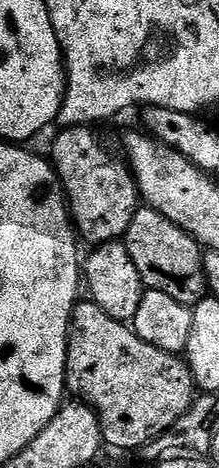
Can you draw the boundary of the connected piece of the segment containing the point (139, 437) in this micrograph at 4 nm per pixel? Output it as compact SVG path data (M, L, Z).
M78 300L69 320L65 388L97 413L101 440L113 449L144 450L193 405L193 372L178 354L143 343L124 321L111 319L94 301Z

